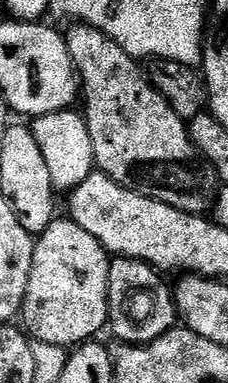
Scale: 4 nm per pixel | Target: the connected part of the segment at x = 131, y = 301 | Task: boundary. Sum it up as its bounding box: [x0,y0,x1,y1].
[109,256,177,345]

